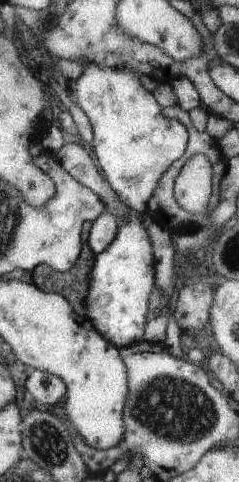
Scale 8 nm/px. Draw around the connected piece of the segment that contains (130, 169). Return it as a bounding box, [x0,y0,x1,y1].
[73,63,188,215]

